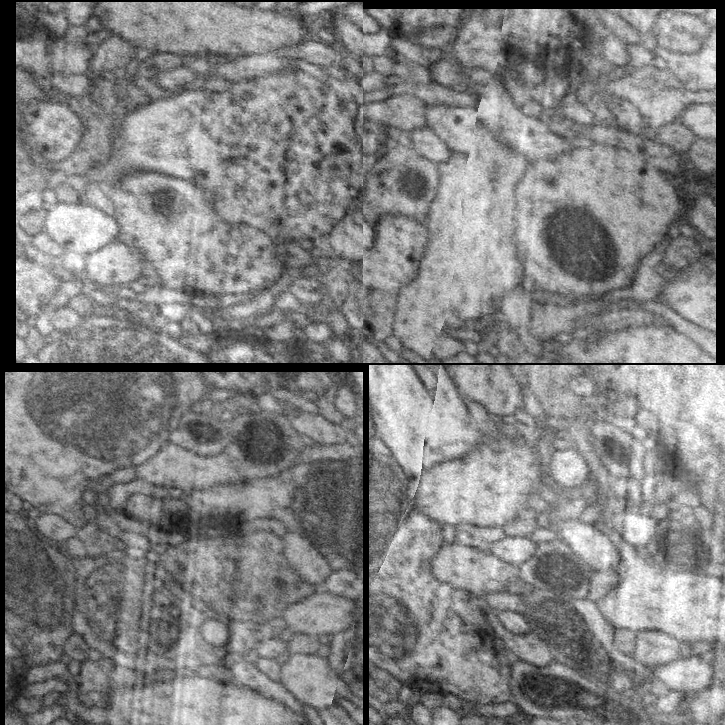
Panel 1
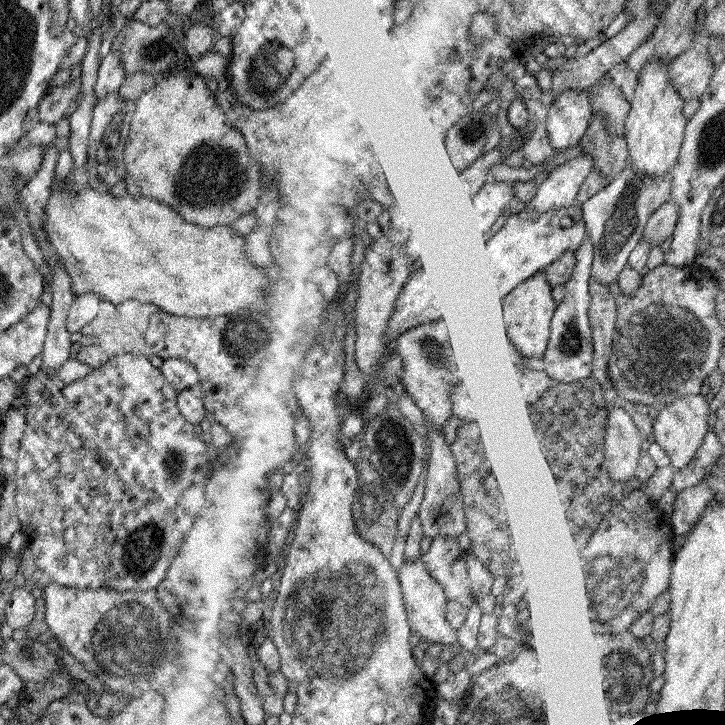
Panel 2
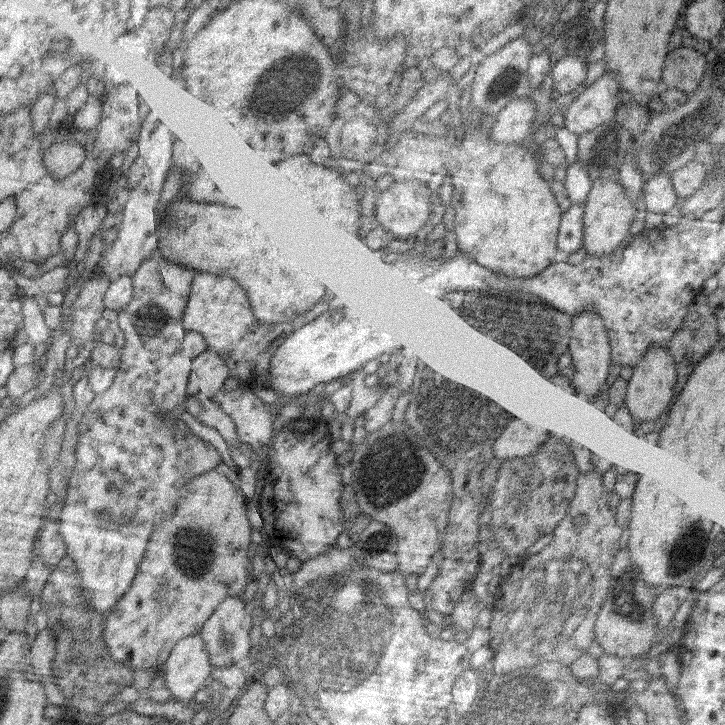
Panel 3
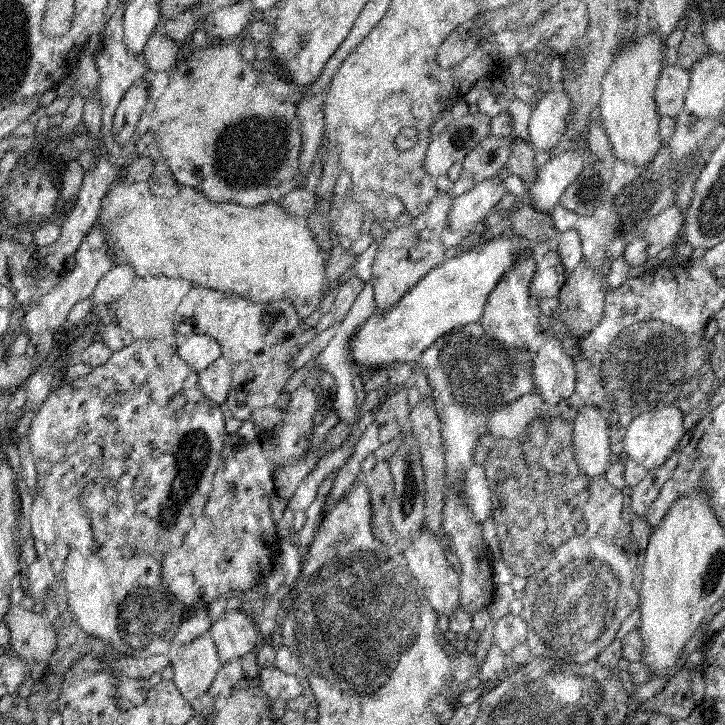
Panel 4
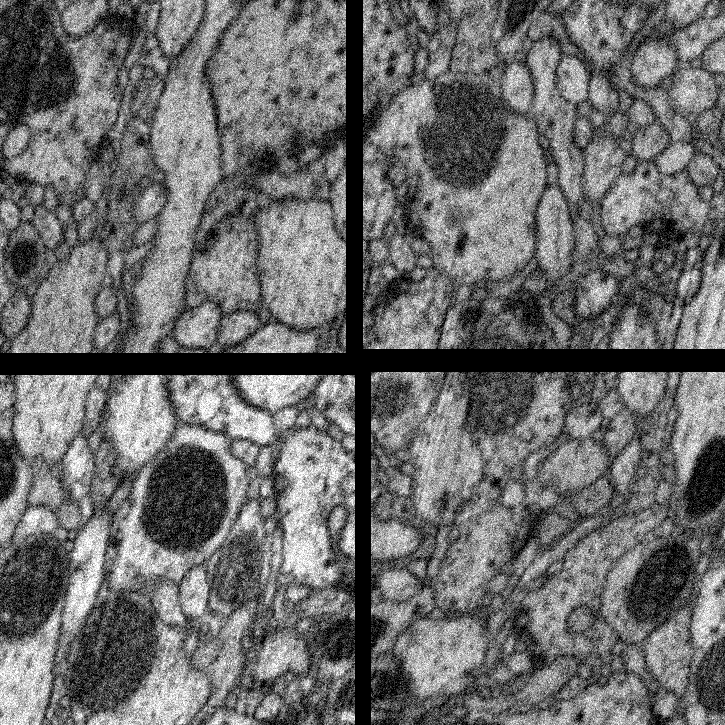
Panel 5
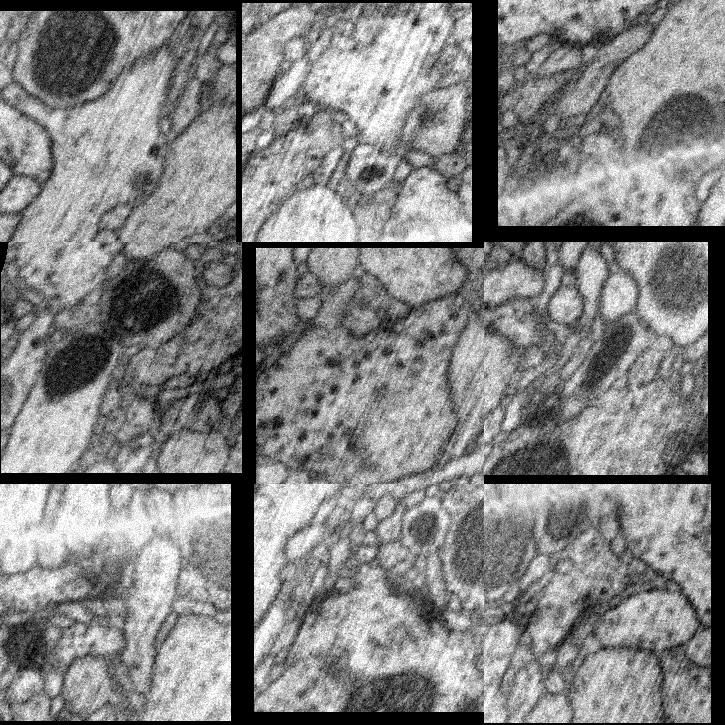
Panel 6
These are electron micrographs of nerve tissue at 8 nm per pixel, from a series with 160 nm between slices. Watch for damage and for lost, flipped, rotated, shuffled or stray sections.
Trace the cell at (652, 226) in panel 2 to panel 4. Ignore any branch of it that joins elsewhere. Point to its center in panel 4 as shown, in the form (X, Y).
(663, 231)

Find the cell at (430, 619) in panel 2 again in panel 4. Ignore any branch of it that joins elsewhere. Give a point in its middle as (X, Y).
(426, 557)

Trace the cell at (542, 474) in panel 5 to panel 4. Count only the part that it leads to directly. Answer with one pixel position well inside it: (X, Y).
(506, 422)

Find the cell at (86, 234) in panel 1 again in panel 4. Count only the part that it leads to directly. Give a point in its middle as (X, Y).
(196, 666)

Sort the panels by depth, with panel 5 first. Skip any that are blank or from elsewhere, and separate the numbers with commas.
5, 6, 3, 1, 4, 2

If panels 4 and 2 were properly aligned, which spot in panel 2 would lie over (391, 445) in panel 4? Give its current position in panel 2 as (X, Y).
(376, 441)

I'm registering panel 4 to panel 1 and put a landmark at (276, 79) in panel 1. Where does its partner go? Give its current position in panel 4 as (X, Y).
(56, 445)

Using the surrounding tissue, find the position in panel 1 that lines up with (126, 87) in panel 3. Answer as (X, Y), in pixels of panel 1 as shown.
(646, 105)

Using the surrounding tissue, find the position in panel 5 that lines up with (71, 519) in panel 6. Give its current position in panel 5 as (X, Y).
(655, 378)

